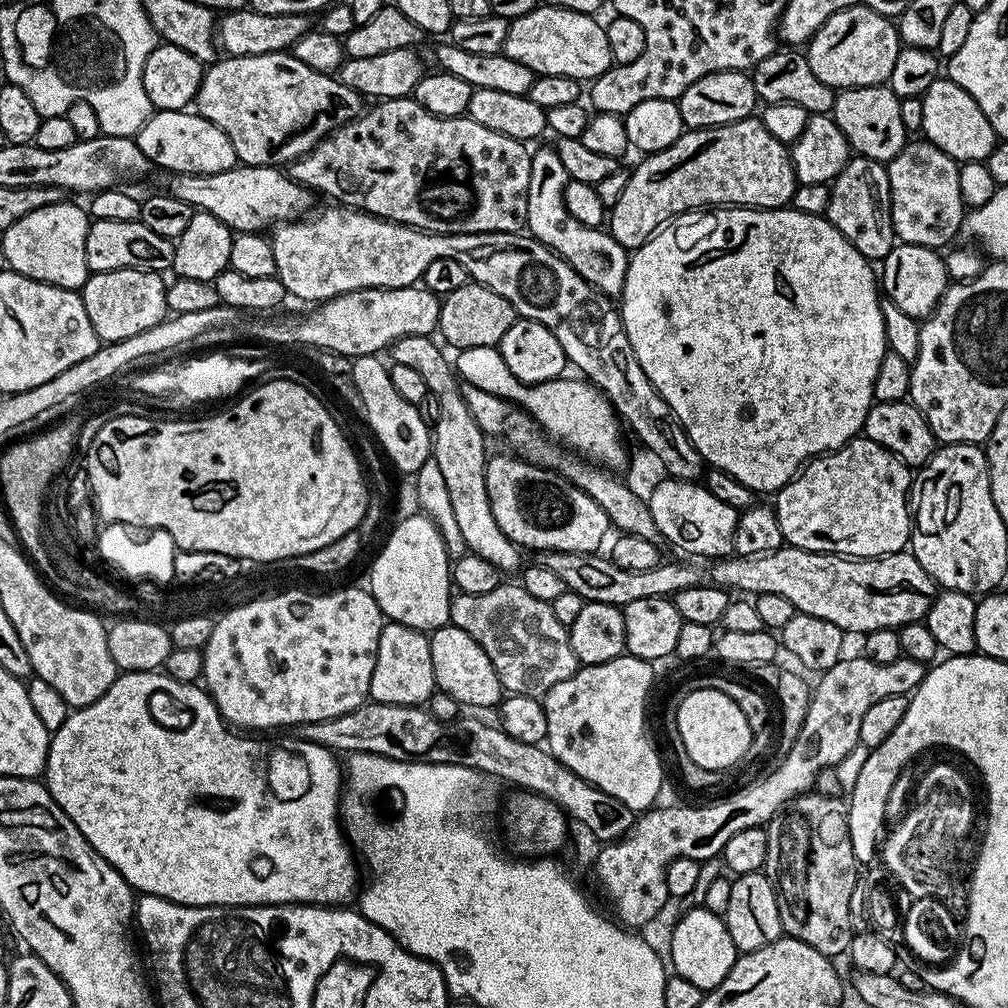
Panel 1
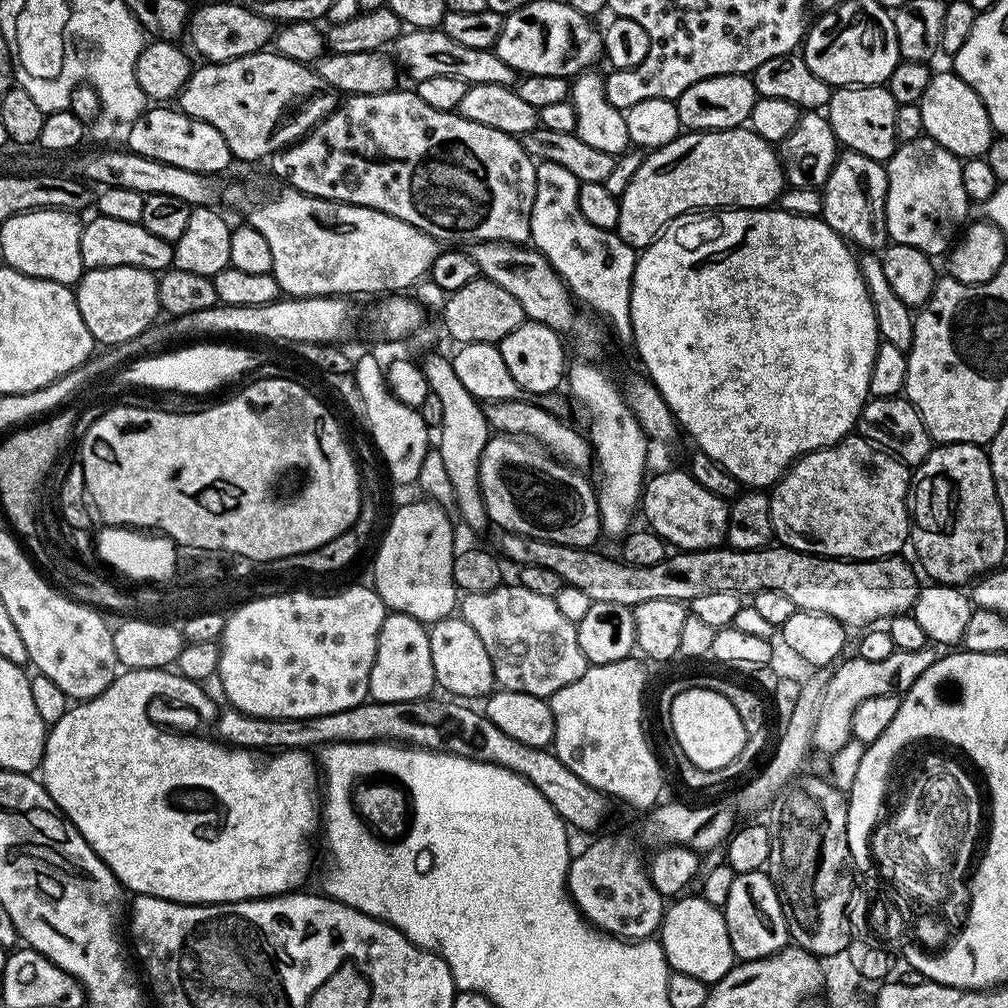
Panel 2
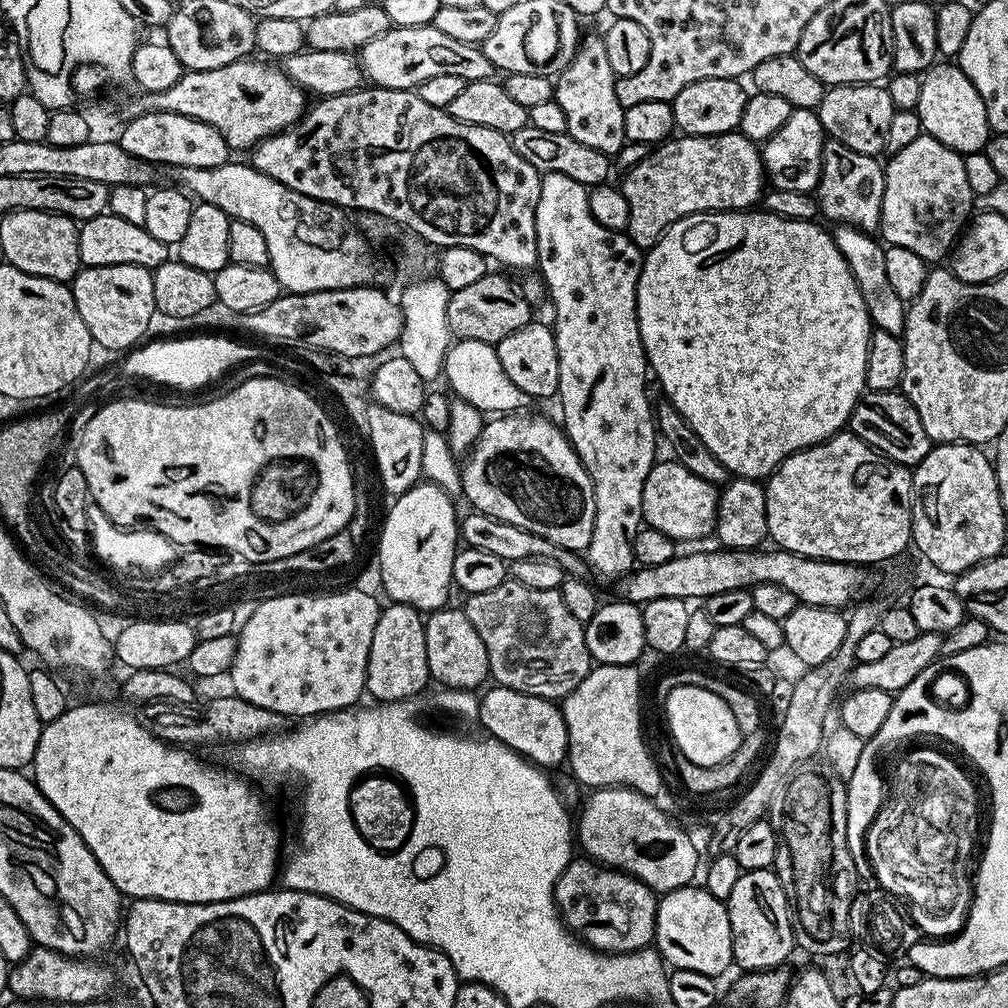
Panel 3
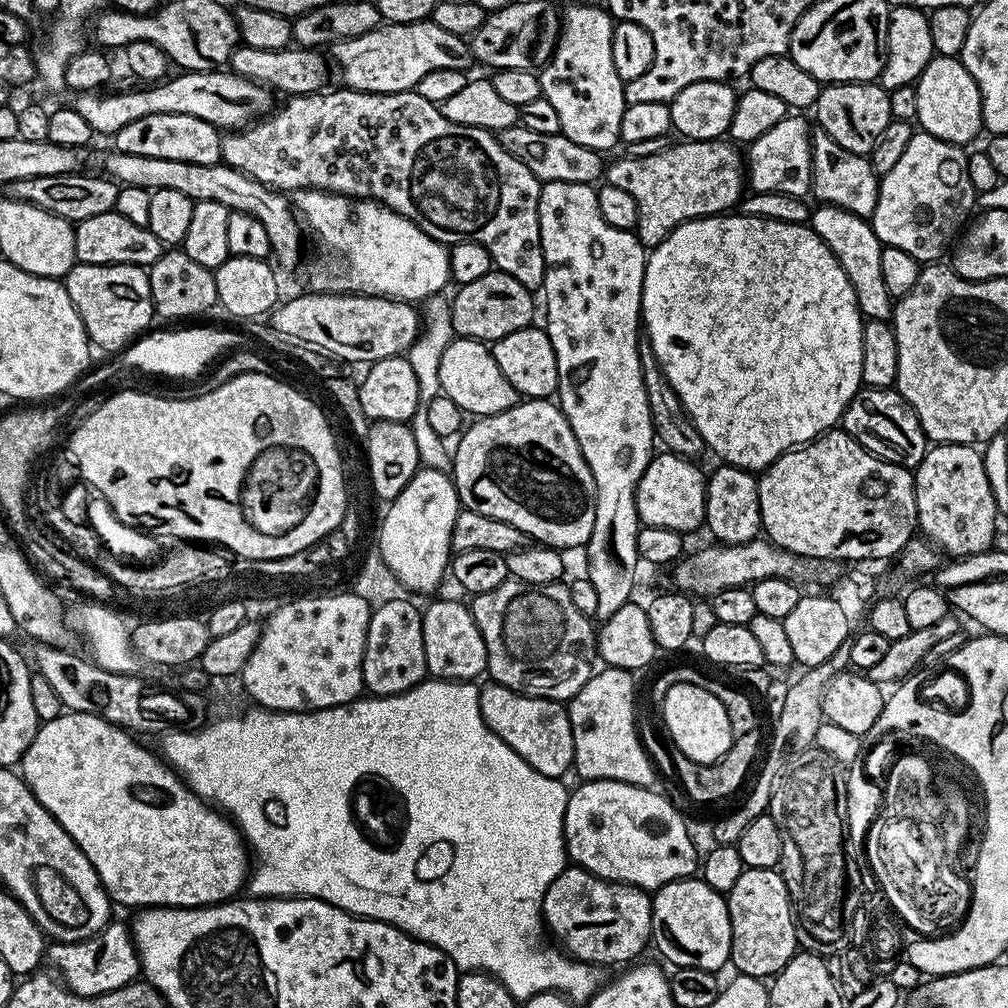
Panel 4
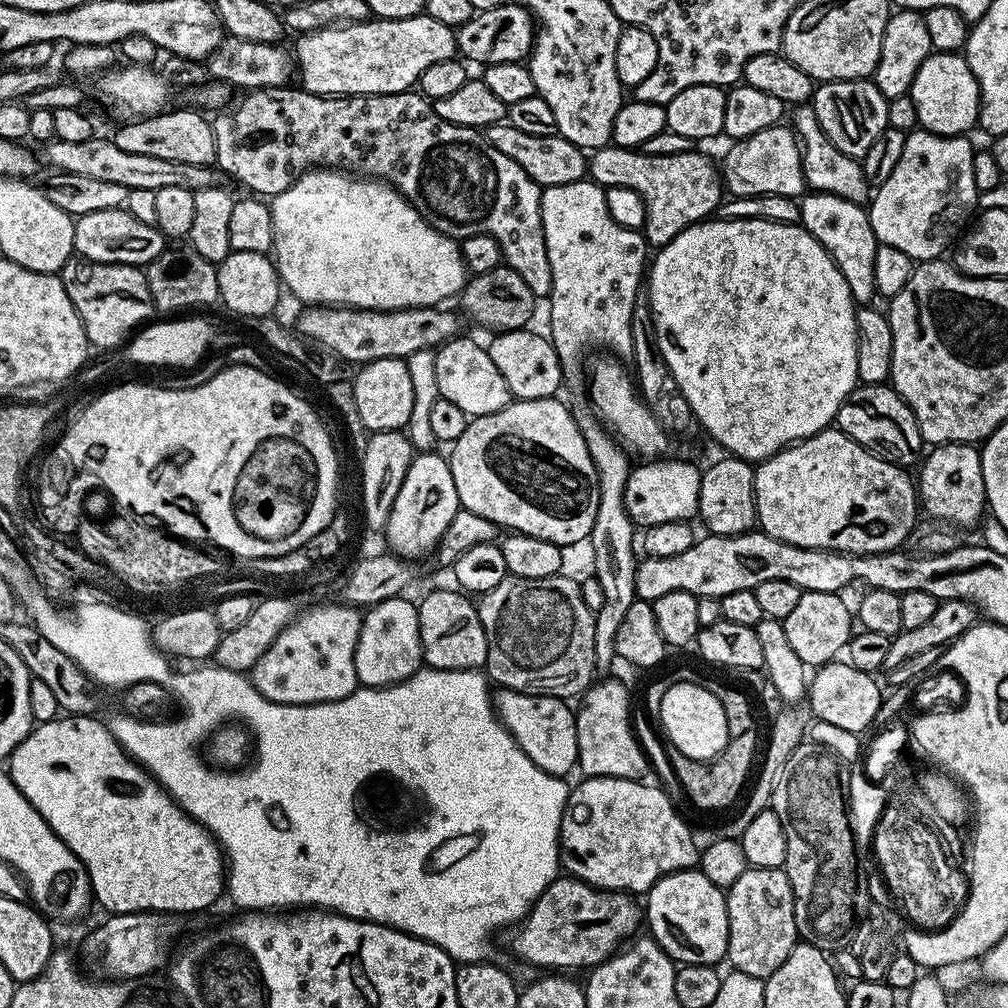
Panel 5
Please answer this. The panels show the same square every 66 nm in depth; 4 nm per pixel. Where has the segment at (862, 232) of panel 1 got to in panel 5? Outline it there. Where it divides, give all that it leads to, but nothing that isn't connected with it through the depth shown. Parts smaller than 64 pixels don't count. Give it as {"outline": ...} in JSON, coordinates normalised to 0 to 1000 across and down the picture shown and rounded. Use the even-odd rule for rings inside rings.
{"outline":[[[805,102],[791,103],[785,108],[785,126],[788,128],[791,139],[794,140],[796,169],[798,182],[807,190],[827,192],[831,196],[839,196],[848,202],[857,202],[863,194],[863,185],[857,176],[857,164],[852,158],[827,145],[823,137],[815,129],[812,121],[812,113],[808,113]]]}

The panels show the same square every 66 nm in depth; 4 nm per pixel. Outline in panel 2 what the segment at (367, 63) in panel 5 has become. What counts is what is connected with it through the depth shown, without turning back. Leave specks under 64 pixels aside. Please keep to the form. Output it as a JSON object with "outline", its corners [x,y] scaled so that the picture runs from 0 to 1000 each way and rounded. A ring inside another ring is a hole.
{"outline":[[[415,28],[402,31],[393,39],[391,59],[409,81],[423,77],[458,77],[458,81],[466,83],[493,83],[509,86],[513,82],[514,73],[498,58],[494,58],[491,50],[470,50],[467,46],[458,46],[450,42],[439,30]]]}

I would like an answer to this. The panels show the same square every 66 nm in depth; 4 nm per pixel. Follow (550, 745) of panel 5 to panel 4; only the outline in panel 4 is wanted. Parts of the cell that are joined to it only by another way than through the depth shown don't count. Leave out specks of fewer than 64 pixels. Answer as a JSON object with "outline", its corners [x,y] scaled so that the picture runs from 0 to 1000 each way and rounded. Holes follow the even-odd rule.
{"outline":[[[492,679],[492,714],[490,724],[494,732],[504,737],[515,750],[560,750],[569,748],[569,728],[565,724],[563,703],[557,695],[523,690]]]}

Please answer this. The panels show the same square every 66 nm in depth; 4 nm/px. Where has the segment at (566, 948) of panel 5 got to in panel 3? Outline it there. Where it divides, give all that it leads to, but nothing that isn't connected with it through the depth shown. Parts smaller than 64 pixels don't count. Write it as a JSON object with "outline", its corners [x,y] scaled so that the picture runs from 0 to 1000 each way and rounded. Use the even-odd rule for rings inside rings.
{"outline":[[[568,851],[558,863],[550,888],[560,920],[593,944],[632,944],[651,932],[652,886],[623,865],[600,861],[582,851]]]}

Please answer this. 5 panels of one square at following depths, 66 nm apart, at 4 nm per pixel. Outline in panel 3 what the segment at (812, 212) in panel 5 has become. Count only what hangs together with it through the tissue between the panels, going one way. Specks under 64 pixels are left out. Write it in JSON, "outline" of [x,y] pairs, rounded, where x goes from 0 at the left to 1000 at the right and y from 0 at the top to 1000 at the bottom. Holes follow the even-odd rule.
{"outline":[[[831,222],[824,227],[831,248],[835,248],[835,256],[839,256],[839,264],[843,264],[843,272],[847,272],[847,280],[851,280],[851,288],[859,300],[861,316],[866,325],[879,327],[879,331],[896,334],[901,311],[899,300],[891,296],[885,281],[879,272],[878,243],[866,231],[856,230],[842,222]]]}

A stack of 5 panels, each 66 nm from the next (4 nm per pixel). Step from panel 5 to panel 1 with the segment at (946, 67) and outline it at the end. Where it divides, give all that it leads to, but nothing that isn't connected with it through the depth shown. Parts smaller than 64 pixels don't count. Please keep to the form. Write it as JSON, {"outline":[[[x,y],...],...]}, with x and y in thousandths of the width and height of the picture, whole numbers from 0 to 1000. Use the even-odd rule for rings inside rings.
{"outline":[[[932,77],[915,94],[915,131],[921,142],[931,145],[943,159],[959,161],[962,159],[979,160],[989,145],[988,130],[982,125],[978,113],[944,79]]]}

